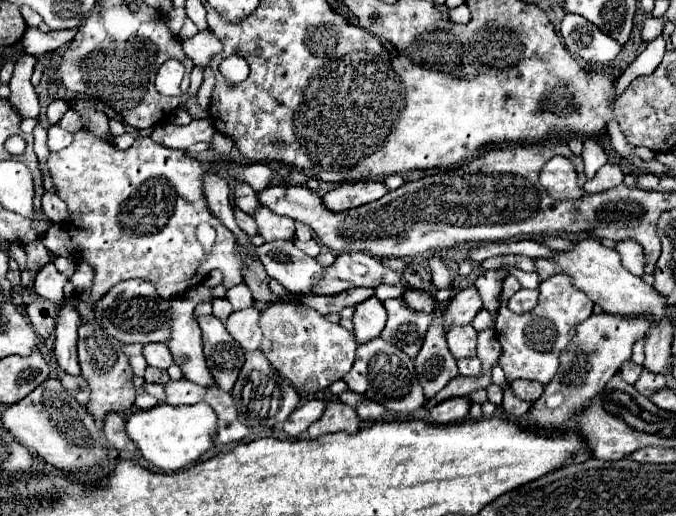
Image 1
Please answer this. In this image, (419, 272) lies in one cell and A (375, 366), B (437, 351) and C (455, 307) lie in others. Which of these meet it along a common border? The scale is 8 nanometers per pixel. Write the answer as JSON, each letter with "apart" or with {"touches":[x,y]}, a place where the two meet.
{"A":"apart","B":"apart","C":"apart"}

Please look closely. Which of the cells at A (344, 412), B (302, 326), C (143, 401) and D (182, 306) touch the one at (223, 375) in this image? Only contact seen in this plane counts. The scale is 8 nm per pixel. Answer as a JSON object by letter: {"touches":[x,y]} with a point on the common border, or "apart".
{"A":"apart","B":"apart","C":"apart","D":{"touches":[205,353]}}

